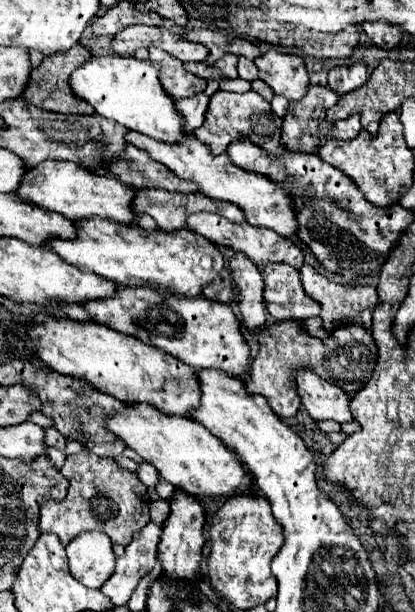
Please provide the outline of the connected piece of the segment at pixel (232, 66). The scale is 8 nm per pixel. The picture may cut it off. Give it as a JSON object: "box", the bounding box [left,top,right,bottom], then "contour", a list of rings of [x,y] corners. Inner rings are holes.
{"box":[184,54,238,80],"contour":[[[226,54],[224,58],[220,58],[216,64],[208,66],[204,62],[186,62],[184,68],[200,78],[206,80],[230,80],[230,78],[238,78],[238,70],[236,70],[236,62],[238,58],[232,54]]]}

